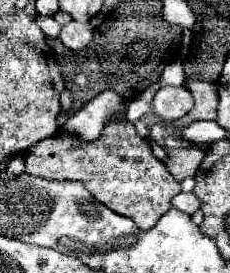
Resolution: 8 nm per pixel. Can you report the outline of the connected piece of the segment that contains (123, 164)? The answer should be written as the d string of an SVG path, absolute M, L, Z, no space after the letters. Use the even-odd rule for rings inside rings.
M127 121L107 125L101 141L91 145L73 143L73 137L67 135L53 135L39 141L25 155L25 171L39 177L83 181L97 201L107 205L111 211L133 219L141 231L149 231L157 219L171 209L173 195L181 193L181 185L171 177L165 165L153 157L151 145L139 137L135 127Z

